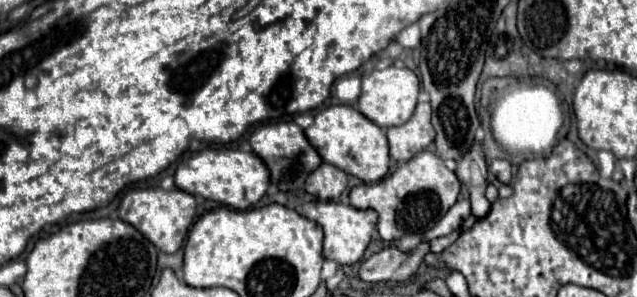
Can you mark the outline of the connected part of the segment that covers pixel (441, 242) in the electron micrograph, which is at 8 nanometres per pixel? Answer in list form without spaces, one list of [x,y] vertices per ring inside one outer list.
[[[455,229],[455,231],[451,231],[449,235],[445,235],[445,237],[437,237],[437,239],[431,239],[429,241],[429,245],[431,245],[431,251],[435,251],[435,253],[439,253],[439,251],[443,251],[445,247],[449,247],[457,237],[459,237],[459,233],[461,233],[461,229]]]

